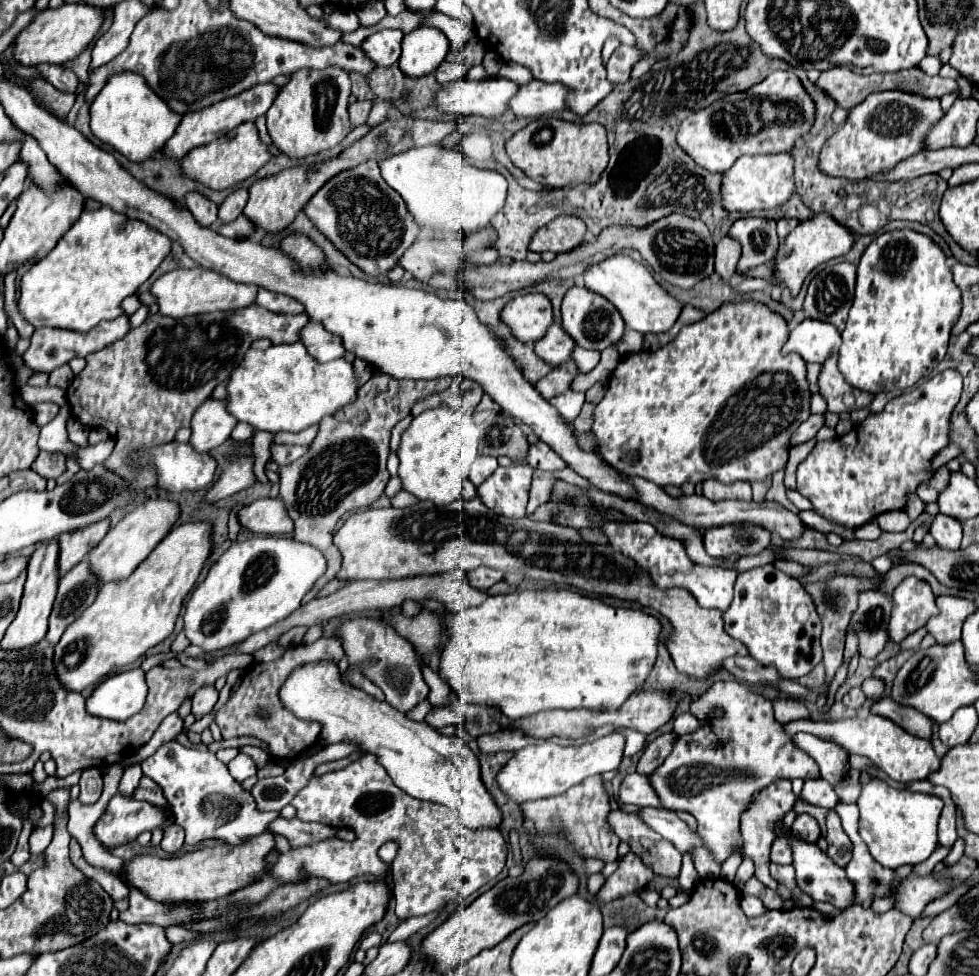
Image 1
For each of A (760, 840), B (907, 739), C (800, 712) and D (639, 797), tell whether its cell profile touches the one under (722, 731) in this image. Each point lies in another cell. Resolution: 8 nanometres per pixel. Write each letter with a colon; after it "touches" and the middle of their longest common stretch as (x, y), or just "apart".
A: touches (748, 802)
B: touches (784, 731)
C: touches (773, 713)
D: touches (654, 791)

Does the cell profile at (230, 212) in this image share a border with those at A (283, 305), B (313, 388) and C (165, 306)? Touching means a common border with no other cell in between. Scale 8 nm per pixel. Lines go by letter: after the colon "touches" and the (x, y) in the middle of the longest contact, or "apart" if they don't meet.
A: apart
B: apart
C: apart

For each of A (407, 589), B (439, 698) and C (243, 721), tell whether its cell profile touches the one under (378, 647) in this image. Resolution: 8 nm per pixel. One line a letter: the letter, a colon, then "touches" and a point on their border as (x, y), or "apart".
A: touches (358, 614)
B: touches (423, 677)
C: touches (342, 643)

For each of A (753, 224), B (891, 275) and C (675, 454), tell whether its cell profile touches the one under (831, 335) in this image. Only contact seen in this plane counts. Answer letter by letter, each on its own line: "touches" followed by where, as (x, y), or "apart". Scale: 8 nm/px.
A: apart
B: touches (841, 343)
C: touches (792, 351)

